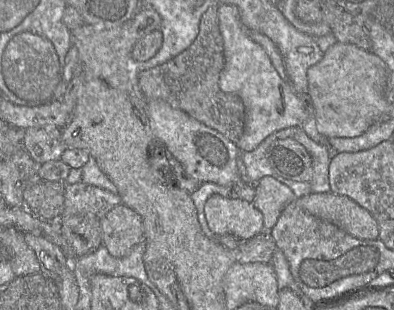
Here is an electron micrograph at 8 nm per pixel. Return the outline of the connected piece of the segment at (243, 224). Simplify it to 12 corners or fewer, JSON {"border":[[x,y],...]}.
{"border":[[214,195],[204,213],[217,237],[264,232],[252,202]]}

